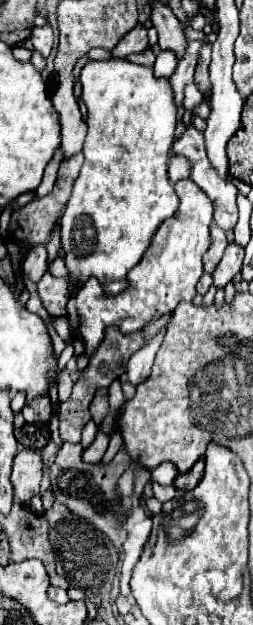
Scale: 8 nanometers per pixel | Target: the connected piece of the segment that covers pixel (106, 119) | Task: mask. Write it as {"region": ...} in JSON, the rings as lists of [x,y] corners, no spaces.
{"region":[[[108,59],[108,61],[88,61],[80,73],[80,81],[82,81],[82,99],[88,107],[88,135],[86,135],[86,141],[84,141],[84,165],[80,169],[80,175],[74,183],[74,189],[72,189],[72,195],[70,195],[70,201],[60,217],[60,237],[62,237],[62,253],[60,257],[66,261],[66,267],[70,271],[68,275],[68,281],[70,281],[70,287],[78,287],[78,285],[84,285],[86,279],[90,277],[96,277],[104,289],[104,293],[108,295],[118,295],[118,291],[124,291],[128,287],[128,271],[140,263],[144,251],[148,249],[148,243],[152,241],[152,235],[156,233],[156,229],[160,227],[160,221],[172,217],[176,213],[176,207],[178,207],[178,195],[174,191],[174,185],[170,183],[168,175],[166,175],[166,167],[168,167],[168,153],[170,153],[170,147],[172,147],[172,141],[174,141],[174,129],[176,129],[176,103],[172,99],[172,87],[168,87],[168,81],[166,79],[156,79],[152,69],[150,67],[144,67],[144,65],[136,65],[136,63],[130,63],[128,59]]]}

